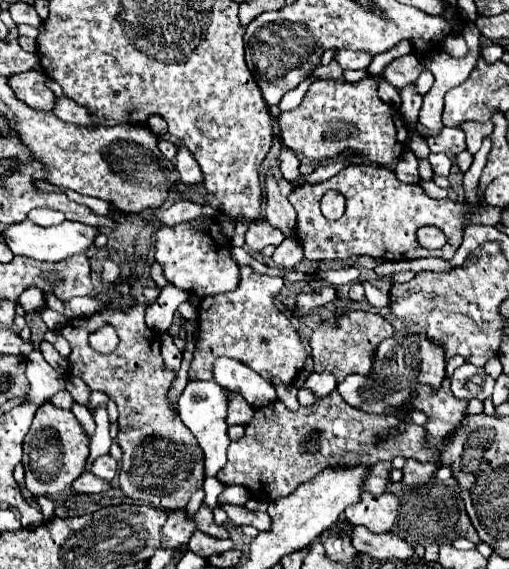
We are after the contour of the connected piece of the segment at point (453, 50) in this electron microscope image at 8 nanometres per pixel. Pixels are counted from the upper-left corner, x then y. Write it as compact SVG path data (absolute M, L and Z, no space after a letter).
M462 34L446 36L446 40L442 42L442 50L446 50L450 56L466 56L468 54L468 46L466 46Z

